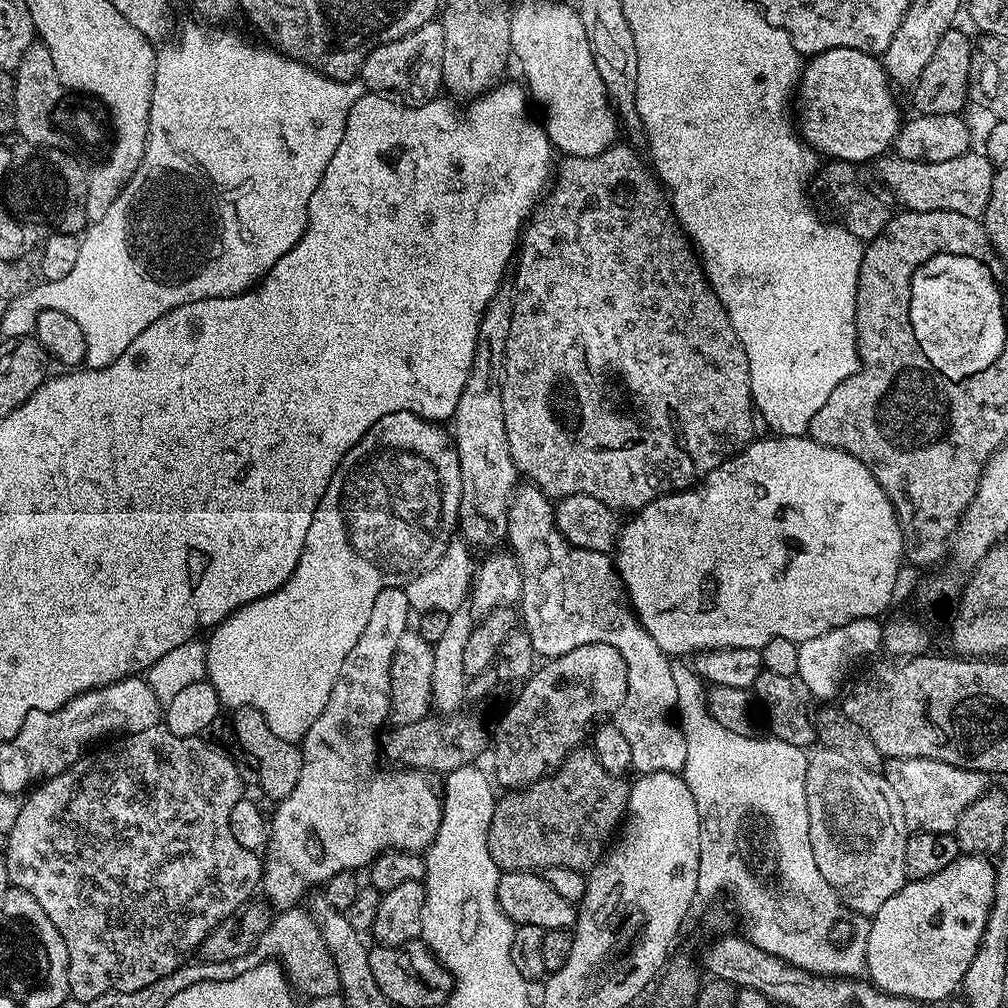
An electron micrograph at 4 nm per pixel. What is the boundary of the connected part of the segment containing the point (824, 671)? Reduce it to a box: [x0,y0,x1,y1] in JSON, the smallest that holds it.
[798,618,884,702]

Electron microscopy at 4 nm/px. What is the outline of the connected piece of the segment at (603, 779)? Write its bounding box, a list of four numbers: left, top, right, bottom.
[488,746,630,873]

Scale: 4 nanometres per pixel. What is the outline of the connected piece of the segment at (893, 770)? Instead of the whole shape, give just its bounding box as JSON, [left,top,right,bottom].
[882,758,989,833]

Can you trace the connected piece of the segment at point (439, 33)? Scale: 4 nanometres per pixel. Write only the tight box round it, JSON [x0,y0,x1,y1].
[359,23,444,106]

